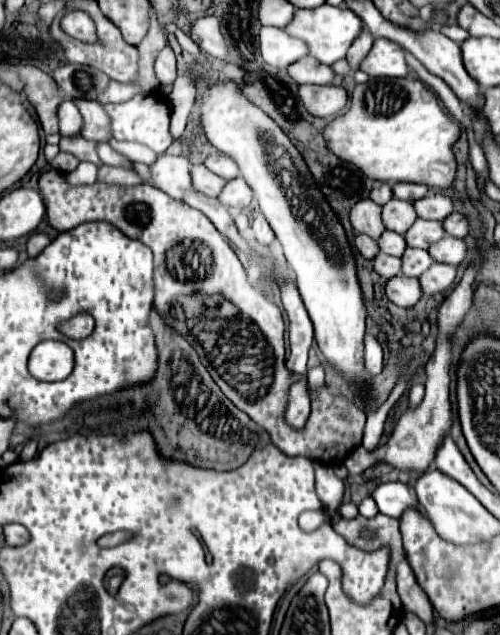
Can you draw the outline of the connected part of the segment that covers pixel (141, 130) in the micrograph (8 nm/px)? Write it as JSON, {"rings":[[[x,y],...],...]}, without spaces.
{"rings":[[[141,91],[125,103],[105,105],[105,111],[111,119],[109,127],[111,127],[111,133],[113,133],[115,139],[145,143],[147,147],[155,147],[155,153],[167,151],[167,147],[173,143],[173,137],[169,133],[169,105],[167,105],[165,99],[161,99],[155,93]]]}

